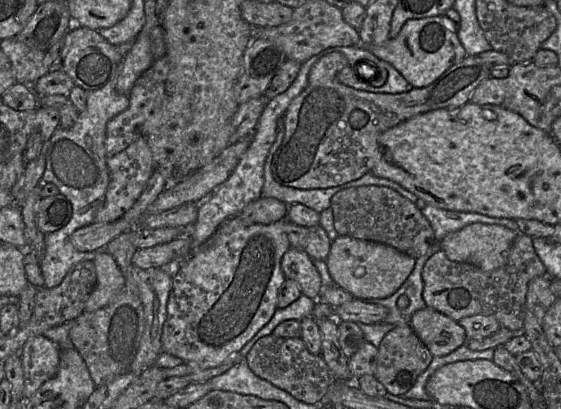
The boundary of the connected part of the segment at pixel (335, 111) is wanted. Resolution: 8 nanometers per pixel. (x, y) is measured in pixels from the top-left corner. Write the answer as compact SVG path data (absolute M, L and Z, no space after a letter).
M331 52L323 56L310 69L304 90L288 106L283 116L284 139L271 164L273 178L281 186L304 190L328 189L361 178L369 173L377 162L378 137L381 133L419 114L463 106L469 102L475 88L490 77L491 70L491 67L478 55L467 55L430 85L423 88L412 88L408 92L390 94L357 90L341 84L336 75L345 65L345 57L338 52Z

